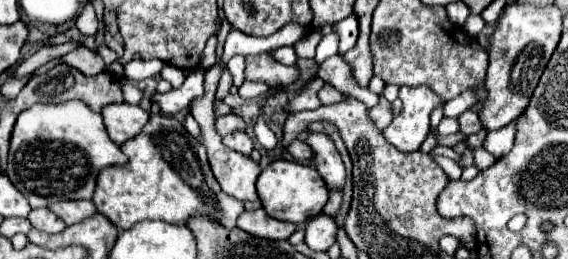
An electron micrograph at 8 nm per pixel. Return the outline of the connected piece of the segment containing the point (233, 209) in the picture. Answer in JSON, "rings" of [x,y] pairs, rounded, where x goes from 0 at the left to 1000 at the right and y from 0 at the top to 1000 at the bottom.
{"rings":[[[268,432],[264,471],[254,486],[250,517],[243,533],[232,533],[229,548],[215,556],[215,587],[225,602],[222,641],[194,641],[180,656],[173,680],[173,718],[165,741],[165,788],[173,819],[180,819],[208,888],[225,888],[239,857],[250,849],[289,849],[299,865],[327,865],[342,834],[363,834],[394,880],[412,880],[419,834],[430,819],[430,780],[408,764],[405,749],[391,741],[387,710],[380,703],[366,610],[363,610],[363,571],[352,556],[342,525],[331,517],[320,471]]]}

